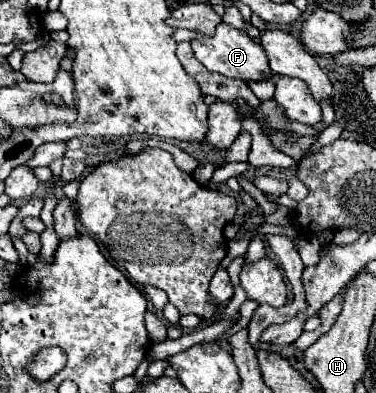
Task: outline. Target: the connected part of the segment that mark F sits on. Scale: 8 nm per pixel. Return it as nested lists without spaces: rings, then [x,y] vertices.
[[[218,24],[216,28],[216,36],[200,36],[196,40],[192,40],[192,50],[196,54],[196,58],[212,72],[218,72],[226,78],[236,78],[236,80],[244,80],[244,82],[260,82],[260,80],[270,80],[272,78],[272,70],[268,66],[268,58],[264,48],[254,42],[250,36],[246,36],[244,32],[228,26],[228,24]]]

